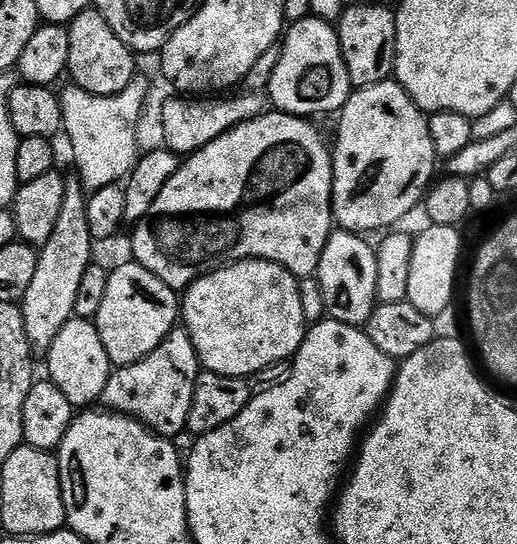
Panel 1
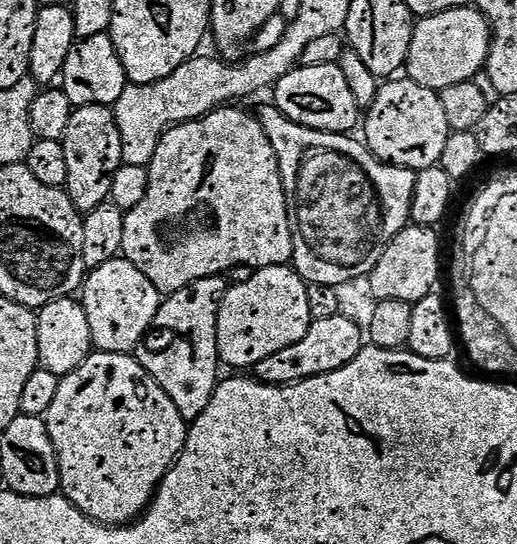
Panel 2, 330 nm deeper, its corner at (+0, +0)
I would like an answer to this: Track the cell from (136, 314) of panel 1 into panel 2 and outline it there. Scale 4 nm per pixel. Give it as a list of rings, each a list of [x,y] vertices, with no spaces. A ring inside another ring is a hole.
[[[117,258],[87,273],[82,303],[90,322],[93,349],[101,352],[135,353],[151,328],[162,303],[162,294],[129,260]]]

